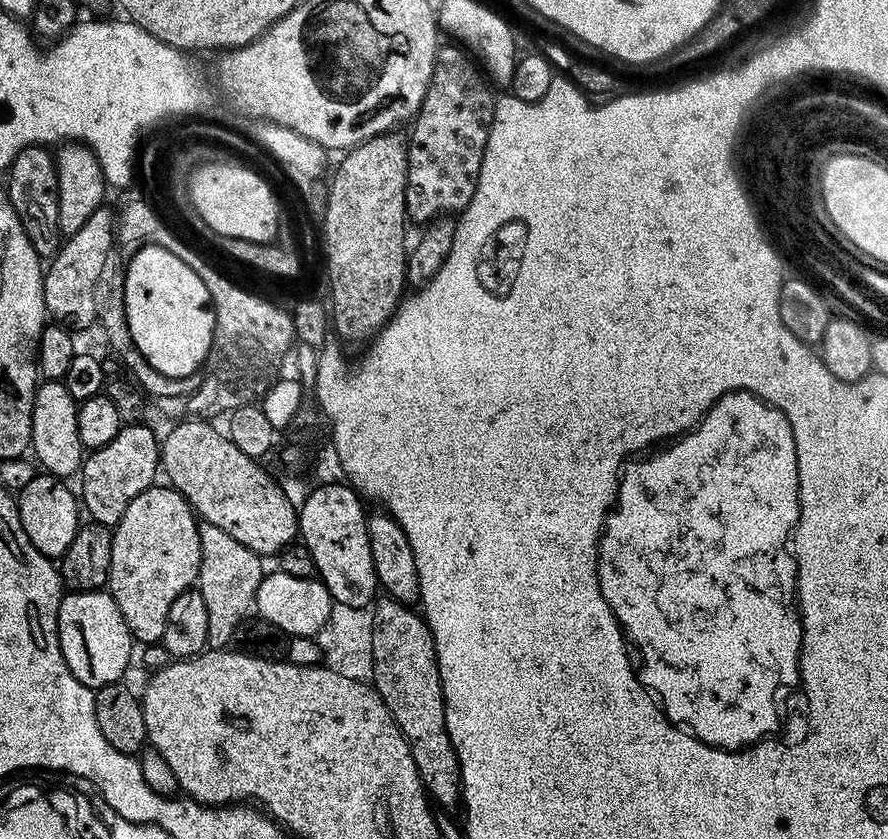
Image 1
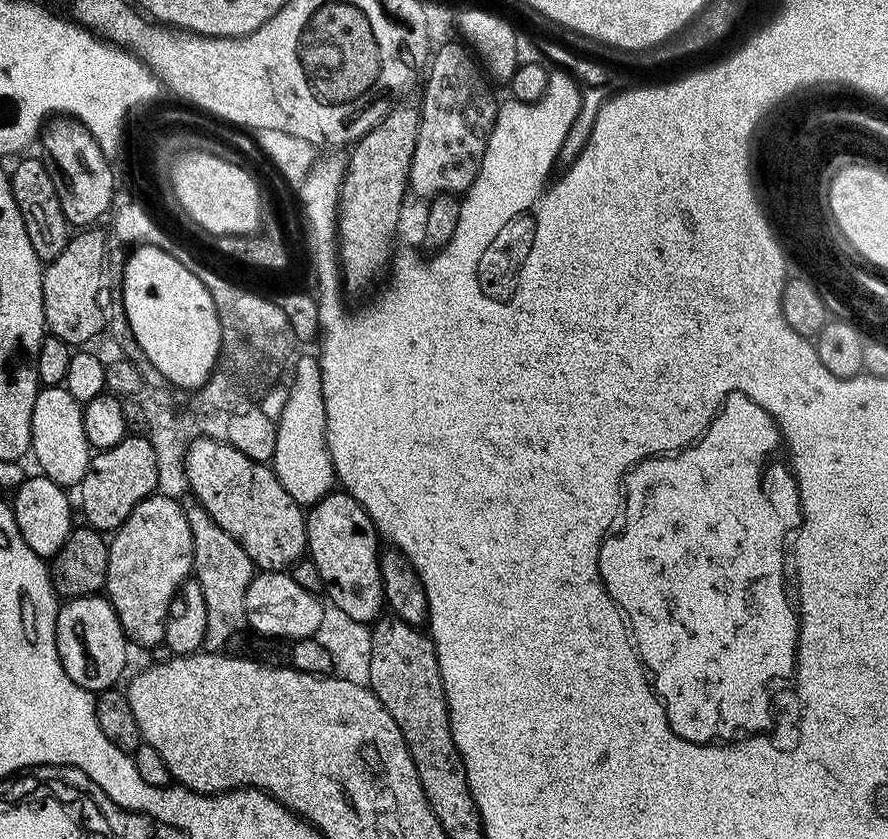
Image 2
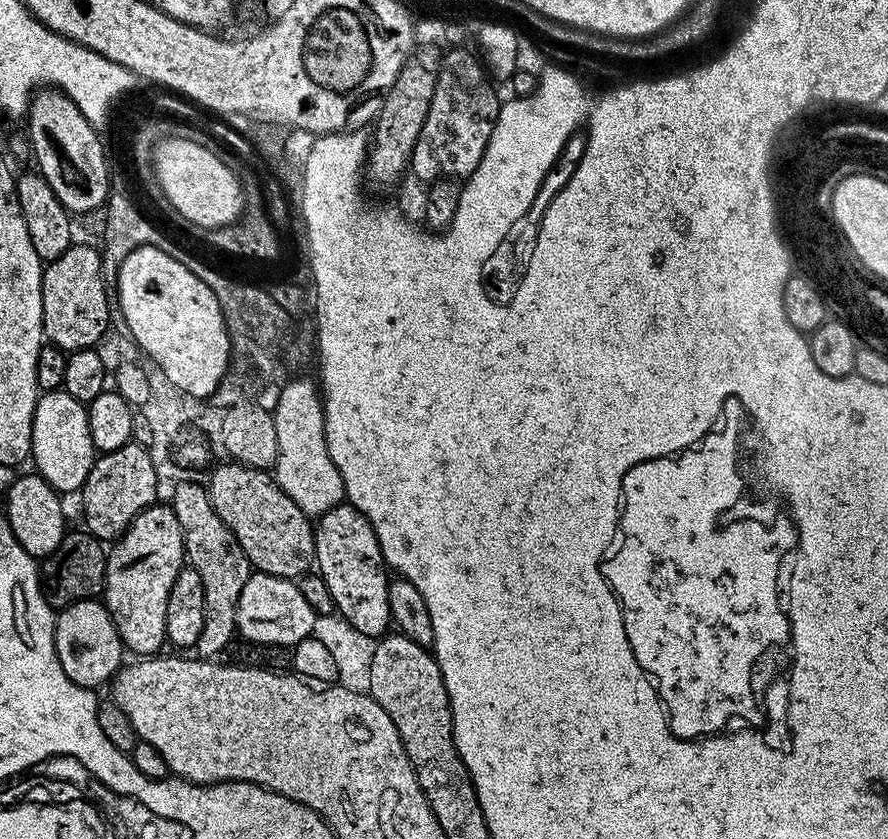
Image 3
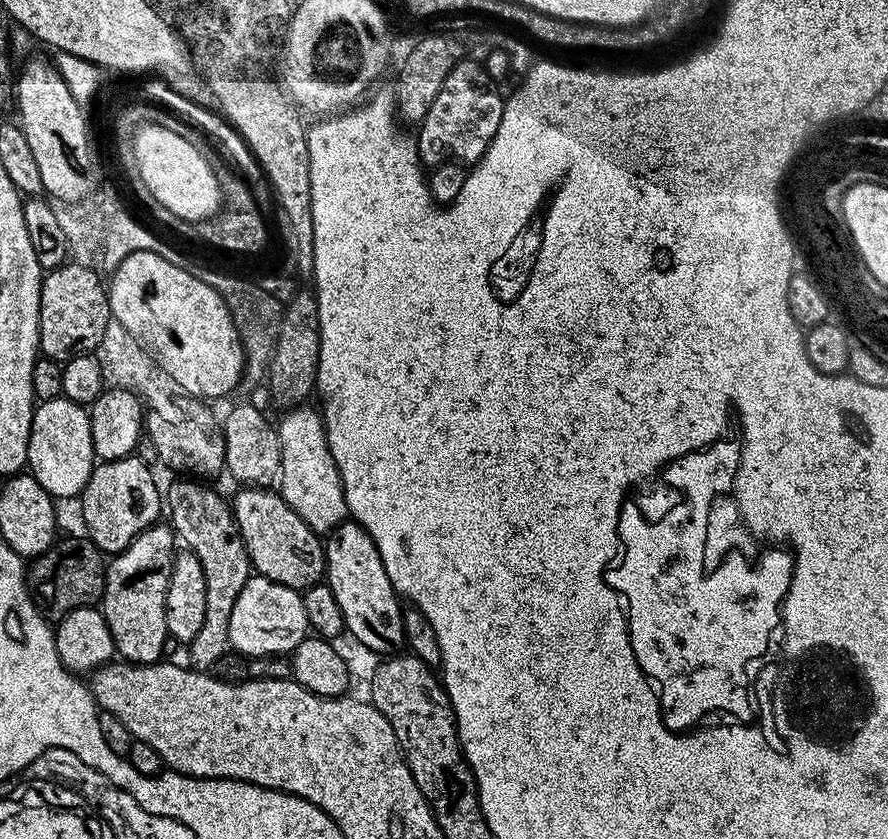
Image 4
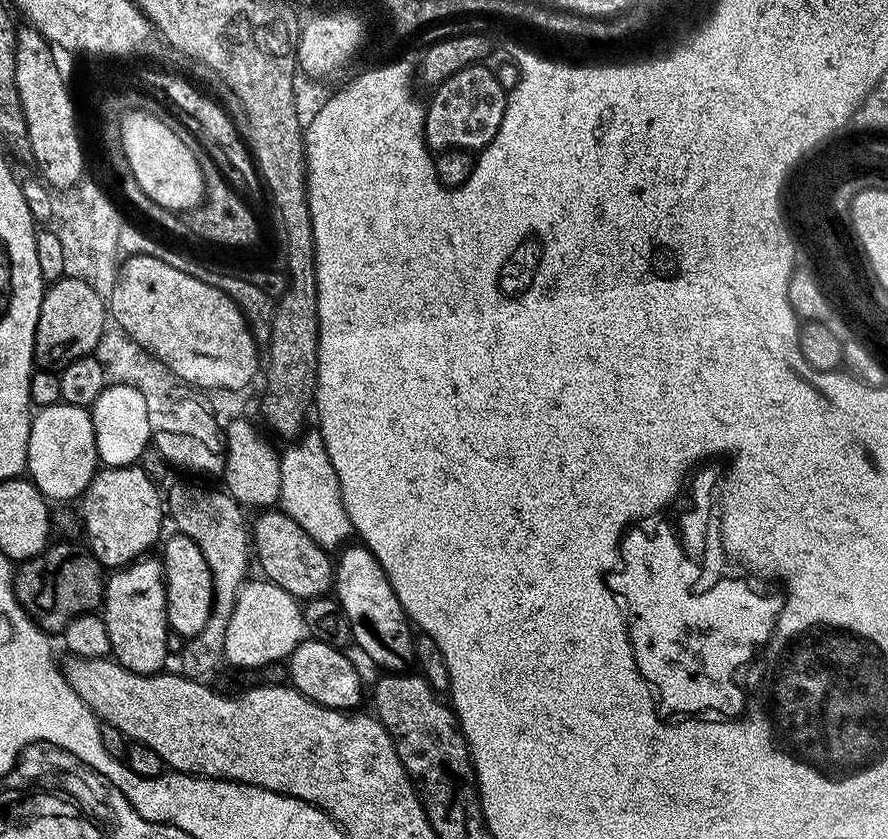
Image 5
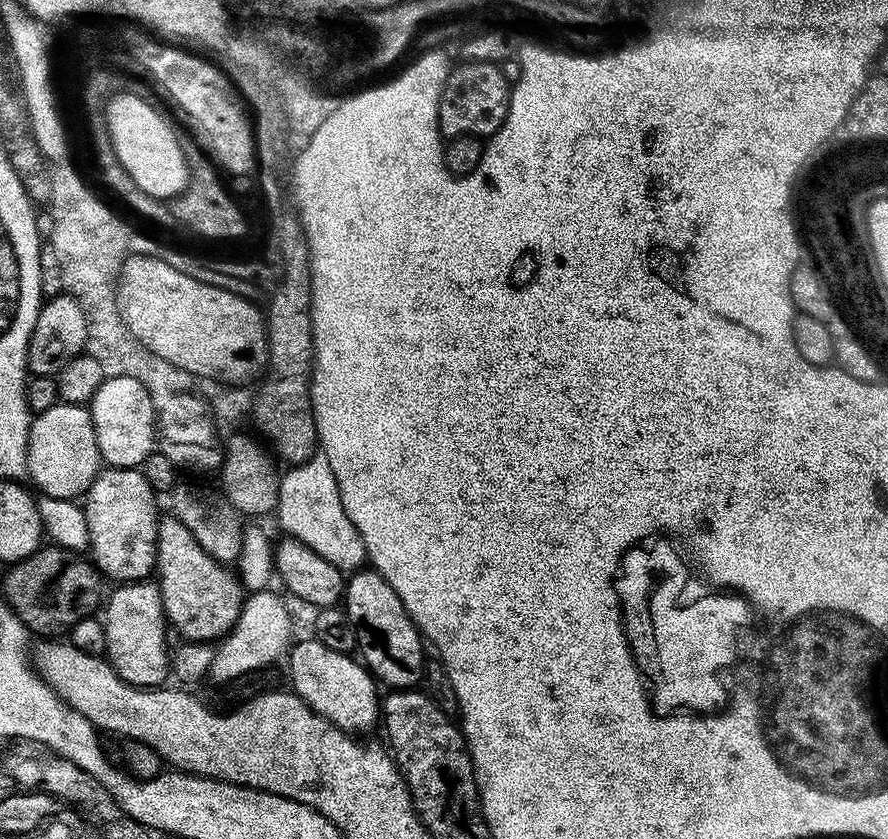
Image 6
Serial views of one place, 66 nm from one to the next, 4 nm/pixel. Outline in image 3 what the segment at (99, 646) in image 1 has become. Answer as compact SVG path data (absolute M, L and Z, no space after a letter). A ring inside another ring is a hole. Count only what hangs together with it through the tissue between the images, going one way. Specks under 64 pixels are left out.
M99 599L74 602L59 609L56 616L56 653L62 670L78 686L100 690L120 671L126 660L126 649L110 618L108 608Z

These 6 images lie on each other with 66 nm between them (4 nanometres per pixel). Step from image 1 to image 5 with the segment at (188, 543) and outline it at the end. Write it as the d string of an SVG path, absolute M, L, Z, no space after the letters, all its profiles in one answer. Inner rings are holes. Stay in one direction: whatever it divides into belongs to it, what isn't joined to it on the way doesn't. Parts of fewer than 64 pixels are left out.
M148 554L127 568L117 568L104 586L102 615L106 634L110 634L111 655L134 674L154 676L170 660L166 650L168 596L164 593L164 565Z

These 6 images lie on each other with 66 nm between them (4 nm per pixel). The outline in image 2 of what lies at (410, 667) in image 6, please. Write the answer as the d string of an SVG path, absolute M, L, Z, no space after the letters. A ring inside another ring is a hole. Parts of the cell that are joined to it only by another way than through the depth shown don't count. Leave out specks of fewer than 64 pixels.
M331 490L306 512L308 521L307 555L318 566L331 603L350 614L355 621L371 625L385 607L380 554L382 540L370 514L343 490Z

